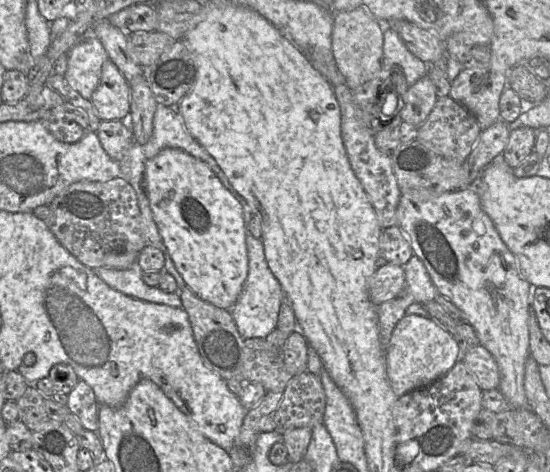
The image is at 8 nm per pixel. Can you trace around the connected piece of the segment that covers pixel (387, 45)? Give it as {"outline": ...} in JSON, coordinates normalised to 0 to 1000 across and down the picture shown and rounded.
{"outline":[[[691,47],[698,64],[695,146],[731,150],[744,182],[780,153],[780,138],[749,114],[707,47]]]}

